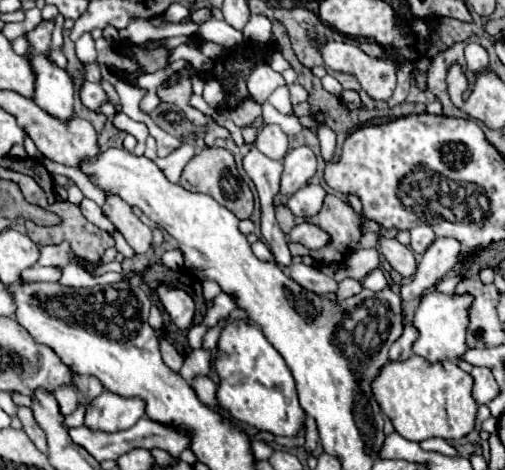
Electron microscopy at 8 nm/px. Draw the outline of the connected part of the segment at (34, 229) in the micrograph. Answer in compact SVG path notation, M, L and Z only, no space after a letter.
M69 201L57 203L57 215L61 217L61 223L55 227L41 227L33 221L25 221L27 235L33 239L33 243L37 243L37 247L67 241L75 257L87 263L97 263L103 253L115 245L113 237L89 223L77 205Z

